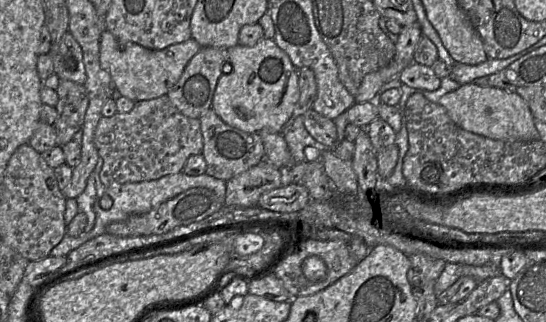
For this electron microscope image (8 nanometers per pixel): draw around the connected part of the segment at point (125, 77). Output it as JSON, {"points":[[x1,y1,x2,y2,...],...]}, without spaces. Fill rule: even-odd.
{"points":[[104,30,100,37,100,65,110,74,118,94,134,102,151,100,167,95,168,91,181,77,188,62,201,48,199,43,193,38,168,46,162,50,147,49,135,43,127,43,125,46,120,46,113,34,108,30]]}

